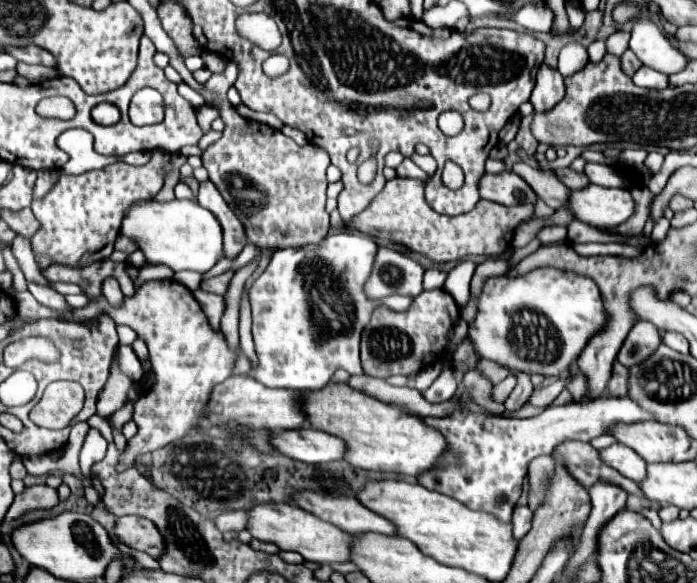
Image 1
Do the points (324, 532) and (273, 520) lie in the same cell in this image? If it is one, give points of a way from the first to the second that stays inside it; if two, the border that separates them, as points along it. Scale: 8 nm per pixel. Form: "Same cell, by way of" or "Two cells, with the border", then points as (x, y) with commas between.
Same cell, by way of (298, 527)

